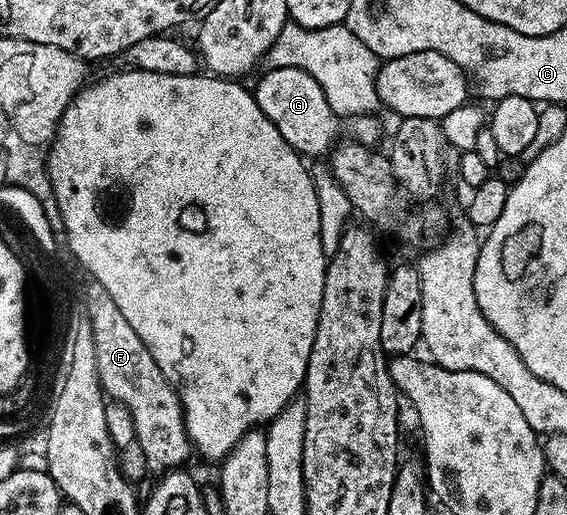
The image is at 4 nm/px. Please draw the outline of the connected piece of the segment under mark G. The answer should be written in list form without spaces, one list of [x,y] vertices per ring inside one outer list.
[[[279,67],[279,68],[272,68],[268,69],[266,71],[267,74],[263,75],[261,74],[258,79],[258,85],[253,91],[255,95],[255,99],[257,100],[258,107],[261,108],[263,112],[265,112],[265,116],[269,118],[269,120],[272,120],[274,127],[277,128],[279,132],[281,132],[281,136],[285,137],[285,140],[287,143],[290,144],[291,147],[294,148],[295,151],[297,151],[301,156],[309,158],[309,156],[317,156],[313,158],[319,158],[322,156],[319,156],[321,154],[326,155],[333,147],[334,144],[338,141],[338,138],[340,137],[339,134],[339,124],[341,124],[341,118],[336,115],[333,110],[331,110],[329,106],[329,102],[327,102],[327,98],[325,98],[325,94],[323,92],[323,88],[319,86],[319,82],[311,76],[311,74],[307,73],[305,70],[301,70],[299,68],[293,68],[293,67]]]

